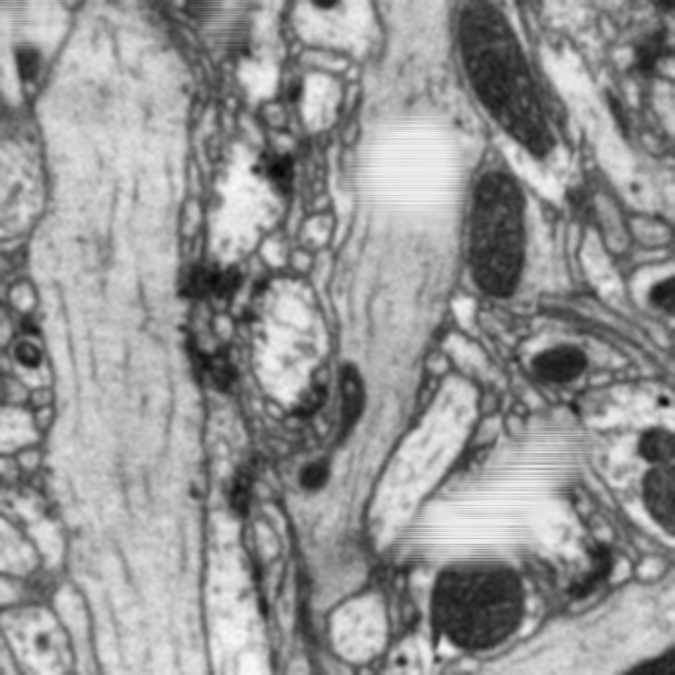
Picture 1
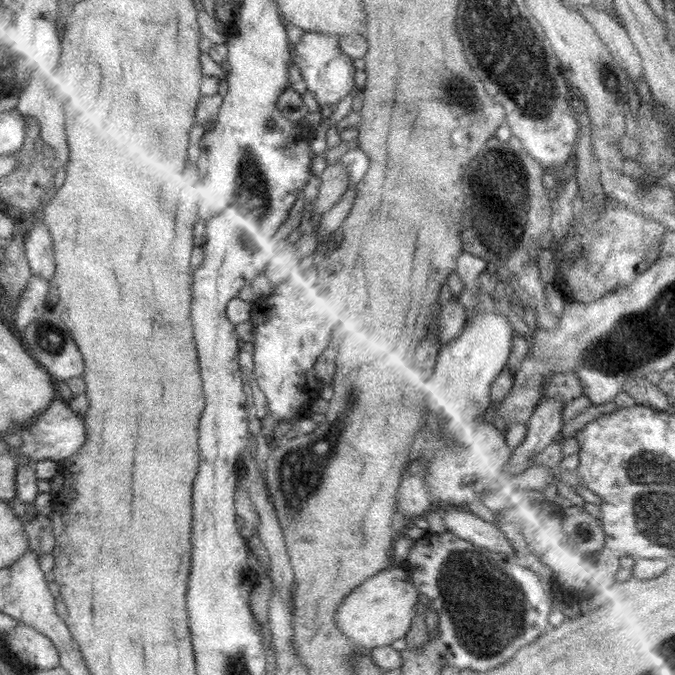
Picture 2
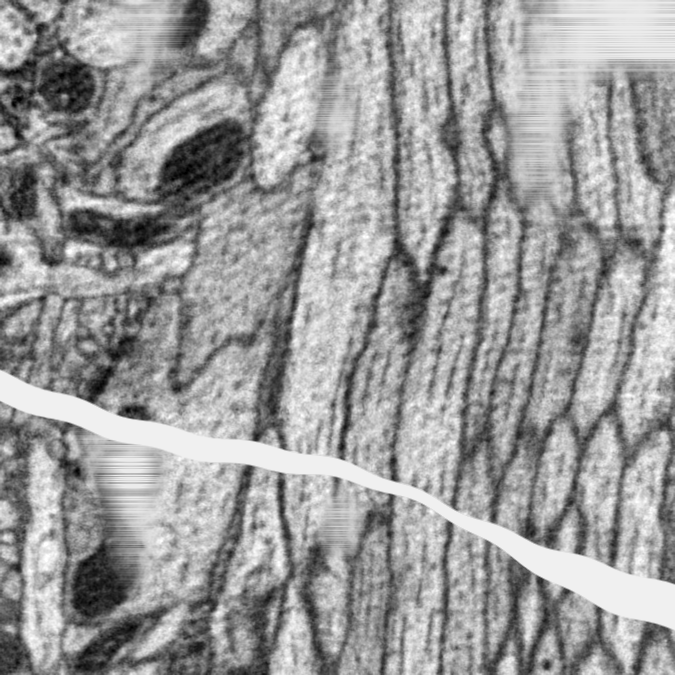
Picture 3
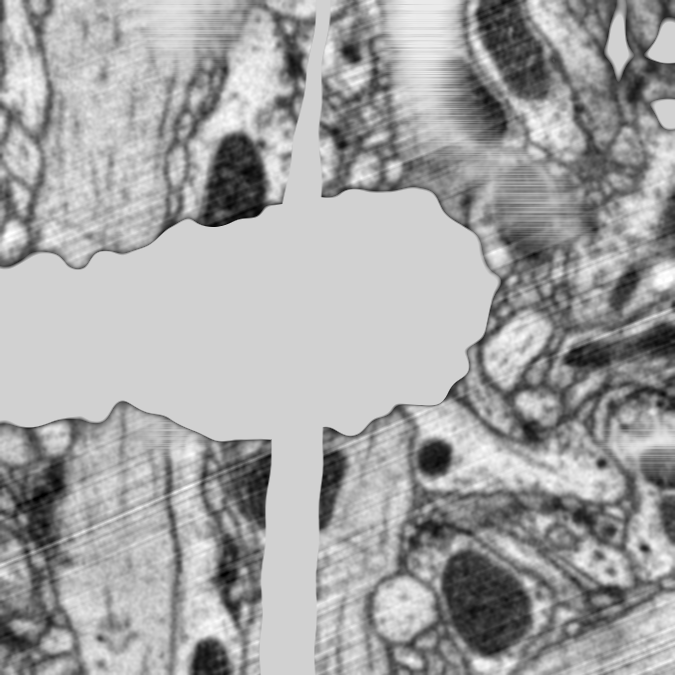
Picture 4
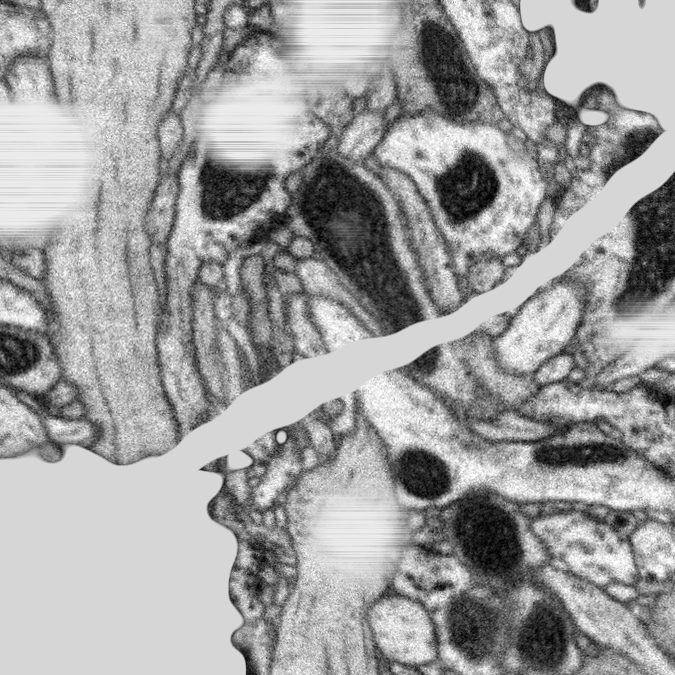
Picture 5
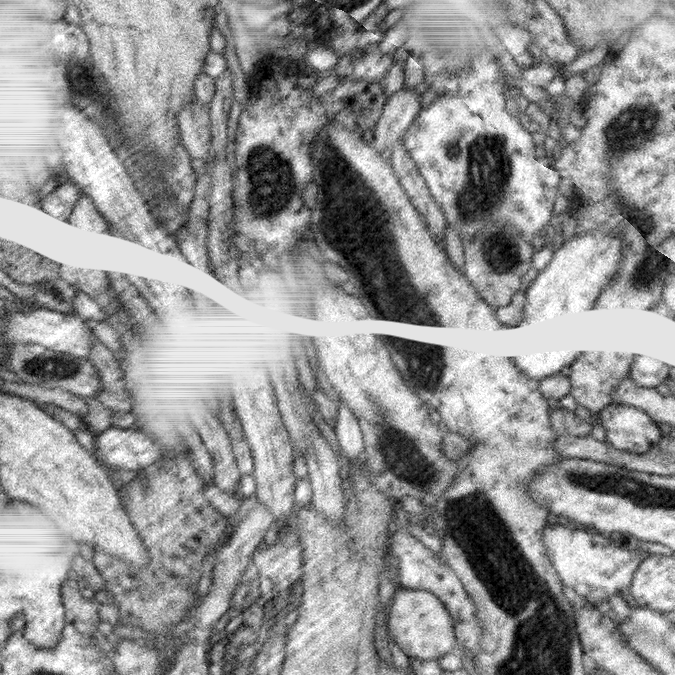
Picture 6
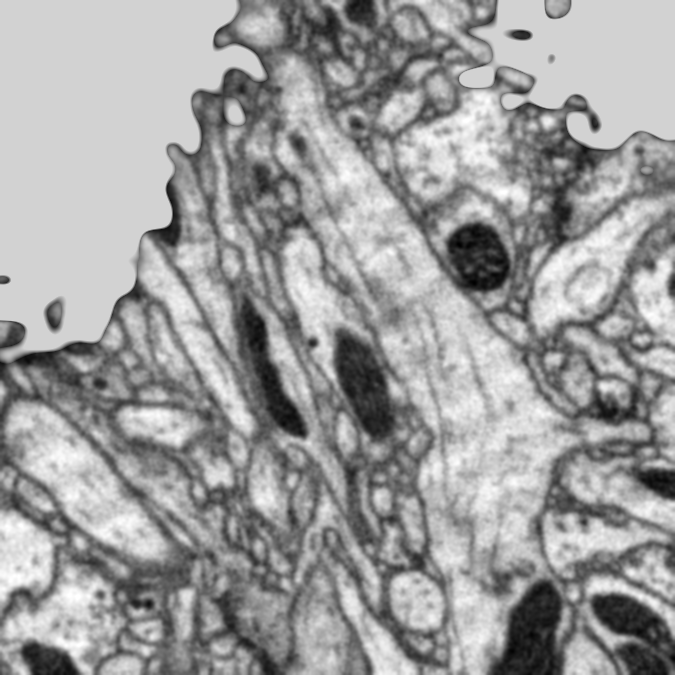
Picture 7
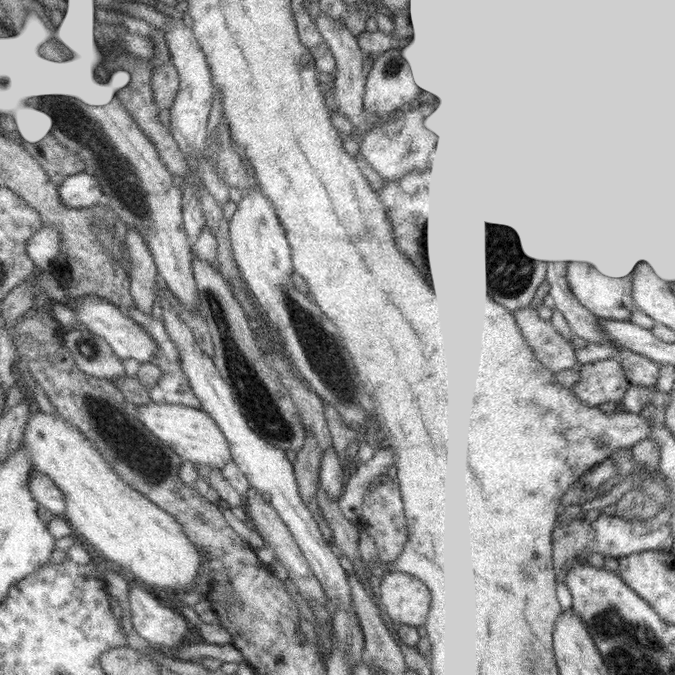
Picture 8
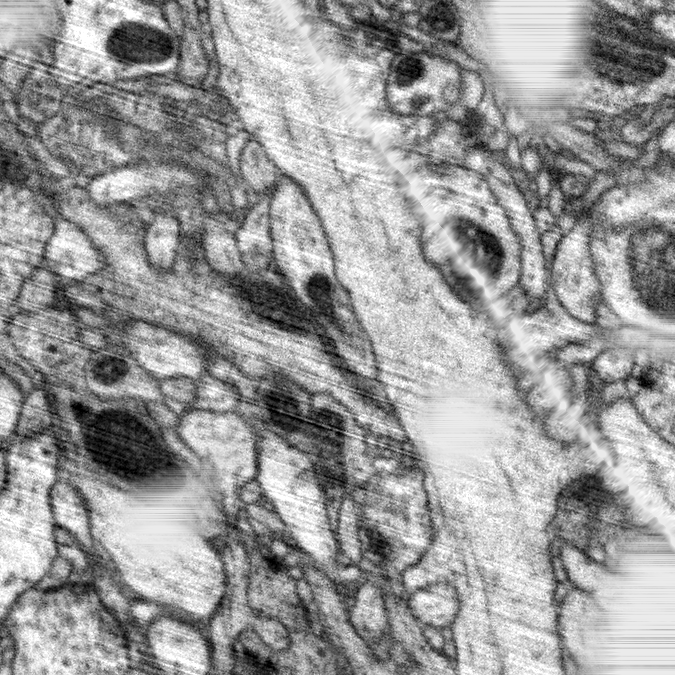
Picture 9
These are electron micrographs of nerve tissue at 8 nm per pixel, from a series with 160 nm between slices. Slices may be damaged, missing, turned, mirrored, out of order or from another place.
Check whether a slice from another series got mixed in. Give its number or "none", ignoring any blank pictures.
3

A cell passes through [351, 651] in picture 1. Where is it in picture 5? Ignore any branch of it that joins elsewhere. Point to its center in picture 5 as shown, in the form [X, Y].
[403, 633]

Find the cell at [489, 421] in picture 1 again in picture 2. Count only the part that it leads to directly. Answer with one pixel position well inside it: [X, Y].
[645, 327]

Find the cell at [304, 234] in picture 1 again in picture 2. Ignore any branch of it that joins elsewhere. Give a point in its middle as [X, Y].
[333, 187]

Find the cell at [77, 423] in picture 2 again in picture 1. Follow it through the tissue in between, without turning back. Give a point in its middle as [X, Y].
[3, 429]

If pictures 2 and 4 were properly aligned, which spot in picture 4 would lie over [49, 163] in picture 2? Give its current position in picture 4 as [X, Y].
[16, 166]

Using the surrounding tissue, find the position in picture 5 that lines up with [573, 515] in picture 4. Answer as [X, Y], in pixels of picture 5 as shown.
[575, 514]

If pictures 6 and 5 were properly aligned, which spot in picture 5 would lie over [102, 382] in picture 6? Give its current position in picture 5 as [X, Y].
[75, 367]

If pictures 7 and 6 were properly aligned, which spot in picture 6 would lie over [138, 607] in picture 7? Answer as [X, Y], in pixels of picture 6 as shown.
[147, 636]

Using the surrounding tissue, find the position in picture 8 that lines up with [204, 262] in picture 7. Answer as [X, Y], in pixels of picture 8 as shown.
[181, 261]

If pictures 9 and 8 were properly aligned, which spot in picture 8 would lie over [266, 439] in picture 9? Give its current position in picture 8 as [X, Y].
[250, 438]

